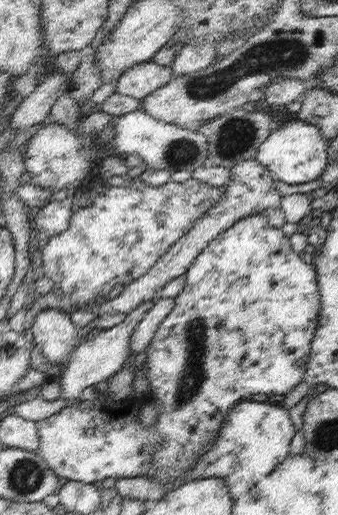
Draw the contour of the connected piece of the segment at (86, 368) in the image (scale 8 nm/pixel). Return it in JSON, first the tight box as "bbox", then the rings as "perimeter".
{"bbox":[61,298,161,401],"perimeter":[[[153,298],[152,301],[142,304],[117,326],[103,330],[94,338],[77,347],[77,350],[68,361],[68,367],[65,371],[61,372],[61,383],[63,385],[62,399],[76,401],[76,399],[82,398],[86,389],[96,384],[102,384],[107,380],[110,381],[119,371],[125,368],[125,365],[132,357],[132,337],[136,333],[136,328],[140,326],[140,322],[144,320],[144,317],[148,315],[148,312],[152,310],[152,307],[161,298]]]}

